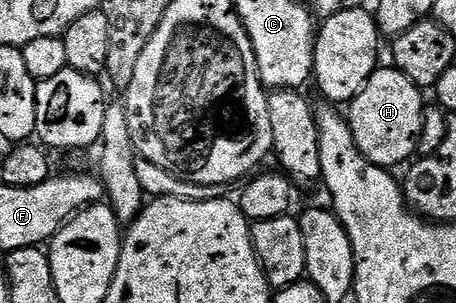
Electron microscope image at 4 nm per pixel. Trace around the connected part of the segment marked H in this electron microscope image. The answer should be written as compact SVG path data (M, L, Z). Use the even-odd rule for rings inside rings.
M381 66L368 78L368 84L347 108L346 118L363 155L374 165L396 169L399 163L407 164L417 154L416 142L420 139L426 100L410 77L397 71L395 66L387 66Z

